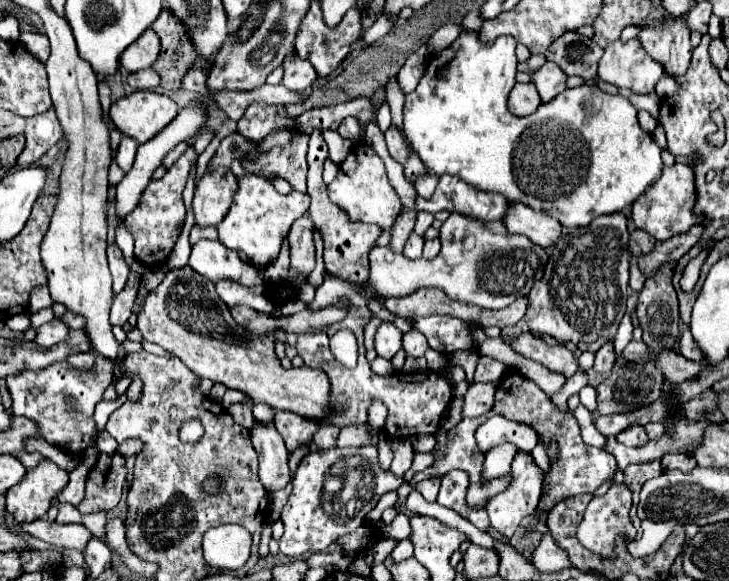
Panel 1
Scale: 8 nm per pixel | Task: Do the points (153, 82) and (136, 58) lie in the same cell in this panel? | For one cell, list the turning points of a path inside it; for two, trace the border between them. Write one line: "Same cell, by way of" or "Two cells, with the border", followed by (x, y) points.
Two cells, with the border (130, 73), (139, 72), (140, 70), (152, 68)

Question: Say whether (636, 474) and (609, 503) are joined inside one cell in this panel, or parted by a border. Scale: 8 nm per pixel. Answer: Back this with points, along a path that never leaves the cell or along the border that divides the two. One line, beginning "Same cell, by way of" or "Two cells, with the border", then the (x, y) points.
Two cells, with the border (624, 483), (630, 489), (630, 492), (632, 492), (632, 507), (630, 511), (630, 518), (633, 526), (637, 530), (636, 538)

